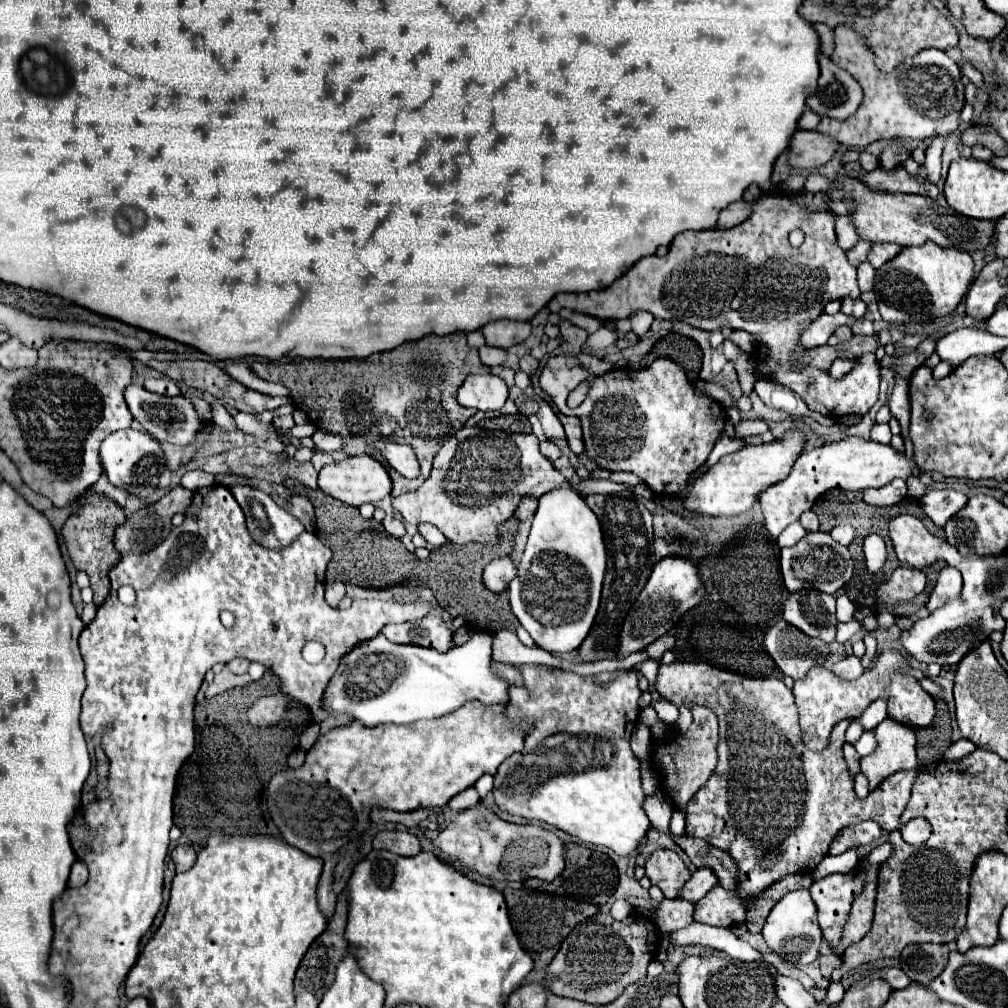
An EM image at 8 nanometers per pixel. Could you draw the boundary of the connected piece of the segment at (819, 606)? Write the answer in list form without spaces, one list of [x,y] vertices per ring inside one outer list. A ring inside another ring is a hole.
[[[818,590],[792,592],[784,606],[782,618],[802,630],[810,638],[820,638],[830,644],[836,636],[836,600],[830,594]]]

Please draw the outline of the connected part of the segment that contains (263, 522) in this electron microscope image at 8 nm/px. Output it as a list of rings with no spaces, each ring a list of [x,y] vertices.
[[[242,482],[230,484],[228,490],[236,498],[236,502],[242,506],[244,516],[246,516],[246,524],[248,524],[248,532],[252,534],[252,538],[258,544],[268,546],[268,548],[284,548],[284,546],[288,546],[294,538],[298,538],[304,532],[304,524],[296,516],[292,516],[290,512],[286,512],[282,506],[278,506],[272,500],[270,494],[258,490],[254,486],[250,486],[250,484],[242,484]]]

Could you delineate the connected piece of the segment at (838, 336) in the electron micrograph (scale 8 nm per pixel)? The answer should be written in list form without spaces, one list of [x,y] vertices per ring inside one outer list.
[[[840,326],[840,328],[832,334],[832,338],[828,340],[828,344],[830,344],[830,346],[838,346],[838,344],[850,340],[850,338],[852,338],[852,330],[850,330],[848,326]]]

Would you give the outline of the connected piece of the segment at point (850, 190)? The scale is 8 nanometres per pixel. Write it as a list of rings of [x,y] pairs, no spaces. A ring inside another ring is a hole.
[[[842,176],[838,178],[840,186],[834,188],[828,196],[832,200],[850,198],[856,204],[856,212],[852,214],[852,222],[856,224],[858,236],[870,242],[894,242],[900,246],[922,246],[924,242],[934,242],[942,248],[954,246],[960,252],[974,252],[984,250],[994,240],[994,220],[976,220],[952,212],[946,198],[940,194],[936,200],[928,196],[916,194],[888,194],[888,192],[874,192],[856,178]]]

